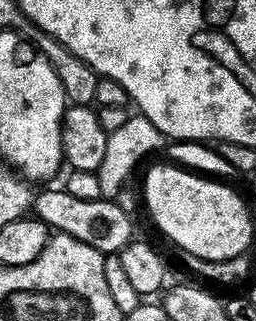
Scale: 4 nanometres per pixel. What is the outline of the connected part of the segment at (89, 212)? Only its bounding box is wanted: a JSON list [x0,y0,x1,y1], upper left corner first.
[33,188,133,256]

